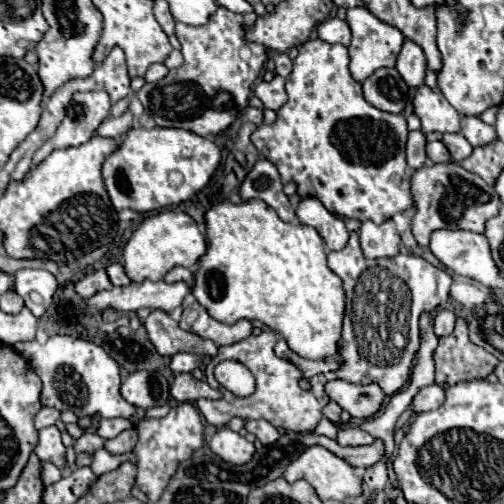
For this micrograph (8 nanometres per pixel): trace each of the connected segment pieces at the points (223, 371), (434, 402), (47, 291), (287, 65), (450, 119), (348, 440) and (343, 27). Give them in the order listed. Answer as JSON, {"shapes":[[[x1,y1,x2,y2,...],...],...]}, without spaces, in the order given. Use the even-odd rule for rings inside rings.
{"shapes":[[[226,360,214,370,216,380,238,397,245,398,254,393,254,376,244,364]],[[432,384,432,386,420,388,410,406,412,406,414,414,420,414,420,412,430,412,430,410,438,408,442,404,442,400,444,400,444,388,438,384]],[[18,270,14,286,24,304,34,312,34,316,40,318,52,304,58,282,48,270]],[[276,54,274,64,276,64,276,72,278,72,280,76,284,76,284,78,292,72,292,60,288,58,288,54]],[[422,84,414,96,414,114,422,122,422,130,430,132,460,132,458,110,442,96,442,92,432,92]],[[344,428,338,432,336,442,340,446,366,446,366,444,372,444,374,438,360,428]],[[328,18,318,28,318,38,330,44,350,44,350,26,340,18]]]}

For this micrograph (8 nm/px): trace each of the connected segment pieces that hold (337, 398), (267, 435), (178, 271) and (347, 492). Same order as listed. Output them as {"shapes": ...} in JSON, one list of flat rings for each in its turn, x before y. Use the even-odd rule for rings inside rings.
{"shapes":[[[338,378,326,384,326,392,342,410,360,420,374,416,384,400,384,392,378,384,352,384]],[[248,420,246,422,246,430,250,434,254,434,262,444,272,444,280,436,278,430,270,422,266,422,266,420]],[[176,266,172,268,166,276,164,276,166,282,178,282,178,280,184,280,184,282,190,282,192,280,192,272,188,268,182,268,182,266]],[[314,446,314,448,308,448,306,452,302,452,302,456,298,456,298,460,288,464,282,478,286,478,288,482,296,482,300,478,310,482,314,486,316,494,320,496,320,500,348,500,348,498,356,498,362,494,362,480,354,474,354,468,350,468,342,458,334,456,330,450,326,450,322,446]]]}

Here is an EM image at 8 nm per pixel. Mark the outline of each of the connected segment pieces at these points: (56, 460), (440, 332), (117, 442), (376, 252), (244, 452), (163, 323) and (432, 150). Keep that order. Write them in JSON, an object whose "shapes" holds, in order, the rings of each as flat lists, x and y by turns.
{"shapes":[[[56,426,40,430,40,440,38,440,34,452,38,454,38,458,42,462,52,462,60,470,68,468,68,464,66,464,66,448,62,444,60,430]],[[448,308,440,310,432,320,436,336,448,336,454,330,454,322,456,322,456,316,452,310,448,310]],[[132,428,132,430,120,432,112,440,106,440,104,442,104,450,108,450,110,454,126,454,126,452,134,450,136,442,138,442,138,436,134,436,134,428]],[[370,220,360,224,360,244,366,258,392,258,400,250,400,236,392,220,374,224]],[[224,426,218,430,218,456,230,464,246,464,254,456,254,444]],[[152,310,150,316,144,320,144,328,150,336,150,342,162,356,174,356,178,352,192,352,206,356,218,354,218,346,212,340,204,340,192,332,182,330,178,322,162,310]],[[428,142,426,152,428,152,428,158,434,160,436,164,440,164,440,162,454,162,450,152,446,150,446,146,442,142]]]}

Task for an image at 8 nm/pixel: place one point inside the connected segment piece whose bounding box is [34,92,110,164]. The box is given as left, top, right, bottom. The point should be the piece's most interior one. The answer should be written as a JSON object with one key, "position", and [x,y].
{"position":[87,110]}

